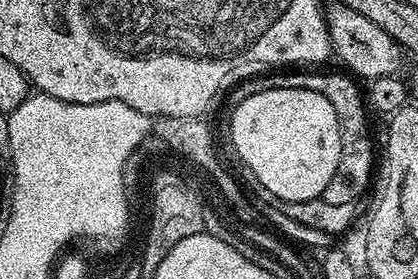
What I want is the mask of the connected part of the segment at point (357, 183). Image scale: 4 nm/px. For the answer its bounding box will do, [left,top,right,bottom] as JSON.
[280,71,376,205]

